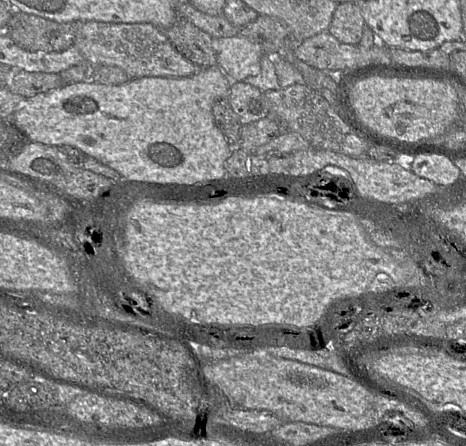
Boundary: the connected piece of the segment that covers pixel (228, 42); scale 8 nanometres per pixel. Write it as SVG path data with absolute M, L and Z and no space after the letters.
M239 34L213 38L217 65L232 82L243 82L260 72L264 55L260 46Z

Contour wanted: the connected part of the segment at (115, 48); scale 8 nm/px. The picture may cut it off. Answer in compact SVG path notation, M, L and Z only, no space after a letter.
M86 21L78 25L75 45L87 63L113 65L123 69L131 79L141 77L189 77L202 68L179 53L165 32L151 23L106 23Z

